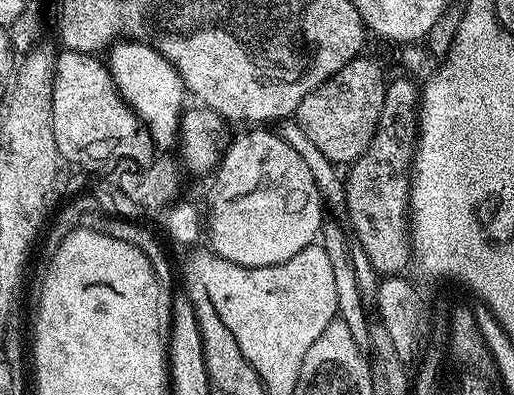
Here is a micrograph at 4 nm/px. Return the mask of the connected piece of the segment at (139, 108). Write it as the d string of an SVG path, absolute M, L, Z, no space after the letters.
M137 43L115 44L108 53L108 68L114 77L119 95L145 122L155 146L173 146L178 139L179 120L184 112L184 90L178 72L150 45Z

